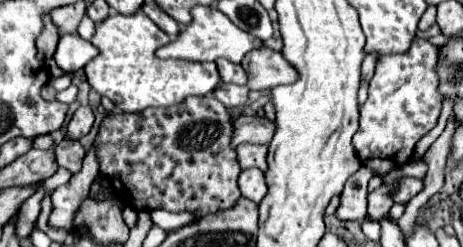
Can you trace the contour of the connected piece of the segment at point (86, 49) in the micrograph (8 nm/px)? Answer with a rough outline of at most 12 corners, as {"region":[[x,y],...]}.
{"region":[[75,33],[61,35],[53,59],[65,73],[99,51]]}

